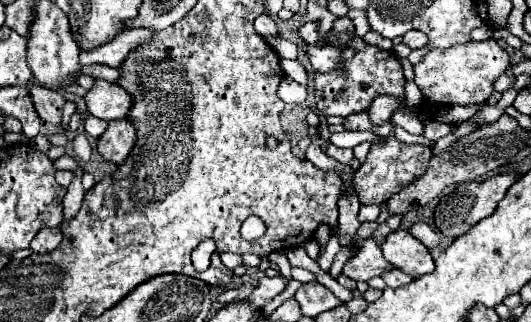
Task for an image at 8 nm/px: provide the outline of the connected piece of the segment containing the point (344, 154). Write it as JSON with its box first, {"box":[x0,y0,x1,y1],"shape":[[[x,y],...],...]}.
{"box":[328,144,354,164],"shape":[[[334,144],[328,146],[328,156],[332,156],[334,160],[338,160],[338,162],[342,162],[342,164],[350,164],[350,160],[354,158],[352,150],[348,150],[348,148],[338,148],[338,146],[334,146]]]}

